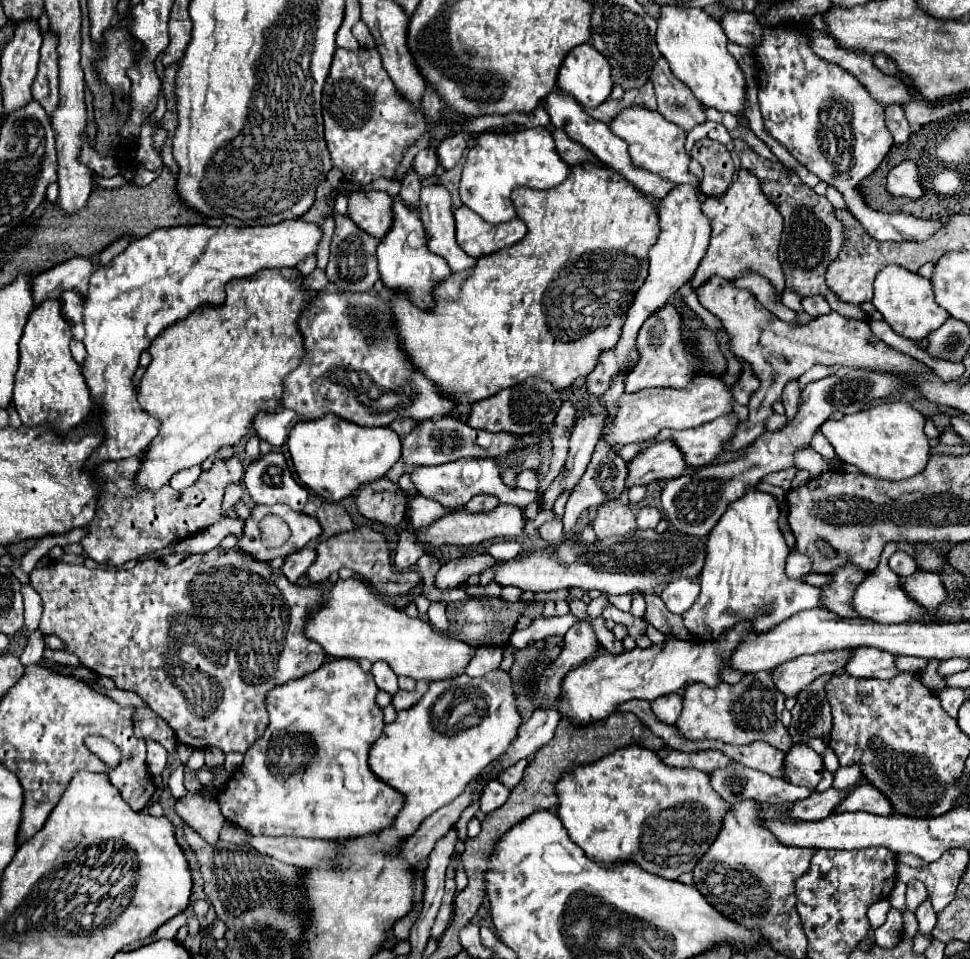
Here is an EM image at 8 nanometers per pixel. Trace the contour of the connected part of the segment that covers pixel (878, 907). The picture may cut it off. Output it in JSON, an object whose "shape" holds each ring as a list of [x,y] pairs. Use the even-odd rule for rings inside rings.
{"shape":[[[889,900],[877,902],[877,904],[873,904],[873,906],[869,908],[867,916],[869,916],[869,922],[871,922],[871,928],[873,928],[873,930],[875,930],[875,928],[879,928],[879,926],[885,922],[887,912],[889,912],[891,908],[893,908],[893,906],[891,906],[891,902],[889,902]]]}

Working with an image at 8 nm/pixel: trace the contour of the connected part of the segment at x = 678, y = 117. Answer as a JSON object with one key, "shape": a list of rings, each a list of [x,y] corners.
{"shape":[[[665,58],[657,60],[657,66],[653,68],[649,82],[655,88],[655,96],[659,104],[657,110],[663,118],[681,126],[683,130],[691,130],[695,124],[705,122],[705,112],[701,104],[689,92],[689,88],[673,76]]]}

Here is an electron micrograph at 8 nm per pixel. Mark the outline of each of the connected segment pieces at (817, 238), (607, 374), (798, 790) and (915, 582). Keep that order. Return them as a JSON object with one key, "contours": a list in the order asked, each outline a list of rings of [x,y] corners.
{"contours":[[[[737,140],[737,154],[741,158],[741,168],[749,170],[751,174],[755,174],[761,180],[763,194],[769,198],[771,204],[777,206],[777,210],[785,218],[783,238],[779,244],[779,260],[783,264],[787,288],[795,290],[801,298],[821,294],[835,312],[839,312],[847,318],[865,320],[865,314],[861,312],[859,306],[841,302],[825,284],[825,270],[827,270],[829,262],[837,258],[837,254],[843,246],[843,236],[845,236],[843,224],[833,216],[831,202],[825,196],[817,196],[795,172],[787,170],[783,164],[765,160],[759,154],[755,154],[747,146],[747,142]]],[[[677,186],[675,190],[667,194],[667,198],[661,200],[661,206],[659,206],[659,228],[661,230],[659,230],[657,242],[649,250],[649,276],[645,284],[641,286],[641,290],[635,294],[635,300],[627,312],[627,320],[623,324],[619,342],[611,350],[605,350],[601,354],[595,370],[587,376],[585,388],[589,394],[601,398],[605,390],[609,390],[609,378],[617,374],[617,366],[625,366],[625,362],[629,362],[629,370],[637,366],[639,352],[637,352],[635,340],[637,340],[639,328],[651,314],[655,314],[661,306],[665,306],[669,298],[675,296],[685,282],[693,278],[701,258],[705,256],[705,250],[709,246],[709,234],[711,234],[709,220],[705,214],[701,214],[699,208],[701,208],[701,202],[697,200],[693,186]]],[[[731,762],[729,766],[715,770],[709,774],[709,782],[713,786],[713,790],[725,800],[729,802],[729,806],[741,802],[741,800],[755,800],[759,804],[785,804],[785,802],[795,802],[795,800],[803,800],[811,794],[809,788],[803,786],[795,786],[787,780],[779,780],[779,778],[771,778],[769,774],[757,772],[757,770],[749,770],[747,766],[741,766],[739,762]]],[[[917,570],[915,574],[907,576],[907,578],[899,578],[899,586],[919,604],[923,604],[923,608],[927,610],[929,618],[933,622],[939,622],[937,618],[937,610],[941,606],[941,602],[945,600],[945,584],[941,582],[939,574],[933,572],[925,572],[925,570]]]]}

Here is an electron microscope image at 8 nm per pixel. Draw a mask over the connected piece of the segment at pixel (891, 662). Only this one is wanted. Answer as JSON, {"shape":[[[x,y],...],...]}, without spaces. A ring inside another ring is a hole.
{"shape":[[[855,648],[843,670],[855,678],[879,680],[889,680],[899,674],[895,668],[895,656],[877,648]]]}

